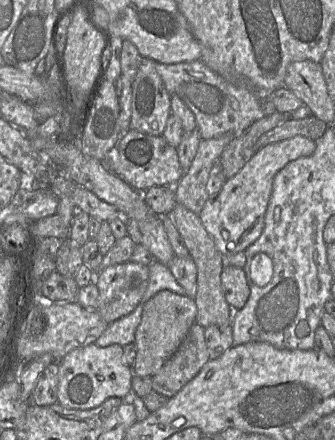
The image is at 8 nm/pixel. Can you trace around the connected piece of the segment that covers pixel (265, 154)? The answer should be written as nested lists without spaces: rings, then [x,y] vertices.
[[[300,135],[268,144],[257,150],[235,176],[227,179],[218,193],[208,197],[198,216],[224,257],[245,251],[259,238],[264,227],[274,176],[287,163],[310,156],[315,149],[315,141]]]

